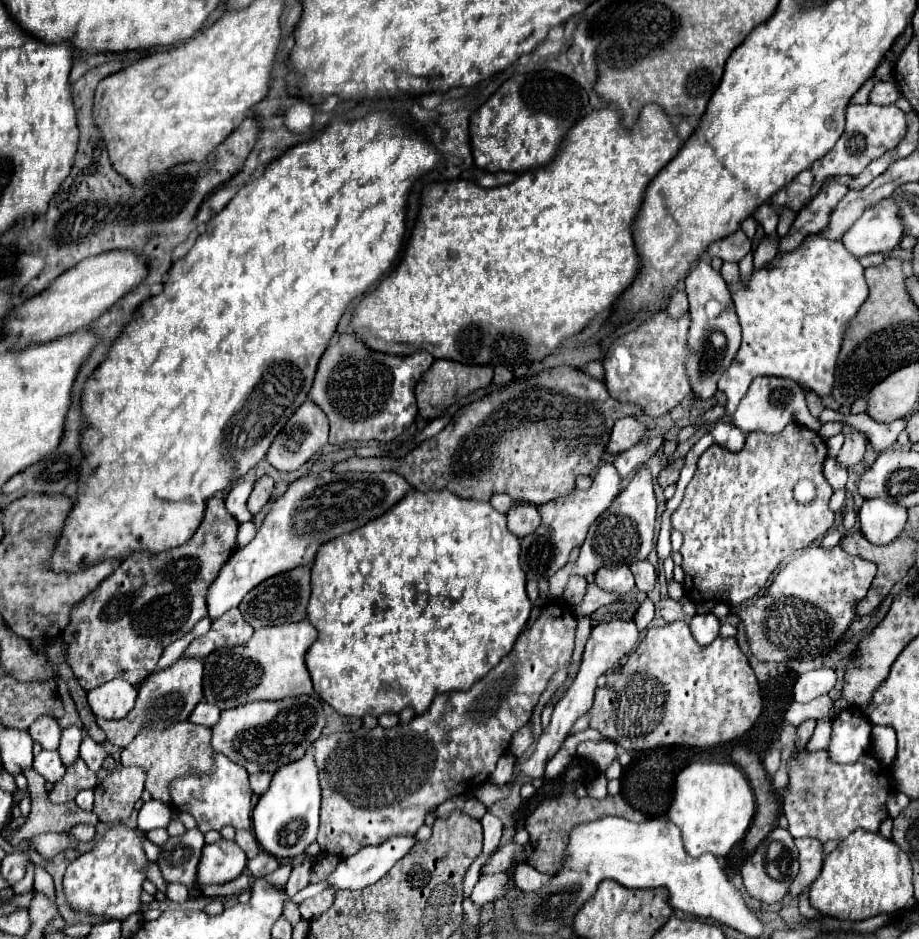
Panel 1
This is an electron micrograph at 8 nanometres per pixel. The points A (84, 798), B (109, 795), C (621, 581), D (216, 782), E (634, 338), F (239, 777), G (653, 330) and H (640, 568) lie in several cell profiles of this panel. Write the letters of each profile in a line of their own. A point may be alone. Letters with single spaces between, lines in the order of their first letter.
A
B
C
D F
E G
H

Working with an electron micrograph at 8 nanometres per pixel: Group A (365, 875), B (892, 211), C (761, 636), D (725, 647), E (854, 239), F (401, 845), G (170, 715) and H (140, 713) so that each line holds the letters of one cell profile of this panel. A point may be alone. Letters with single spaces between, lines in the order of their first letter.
A F
B E
C
D
G H

